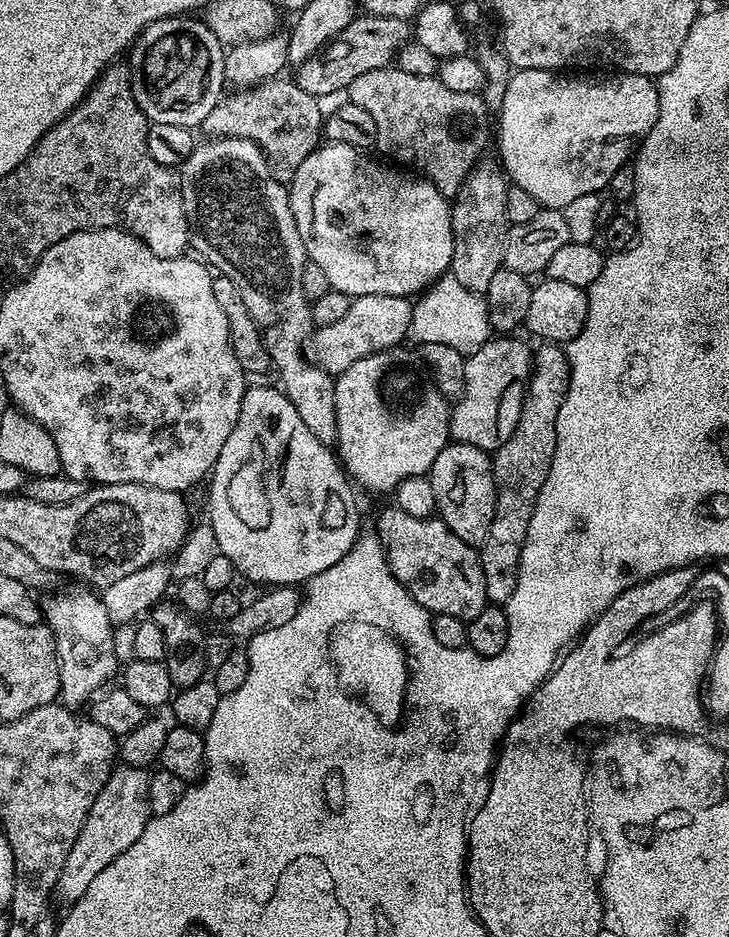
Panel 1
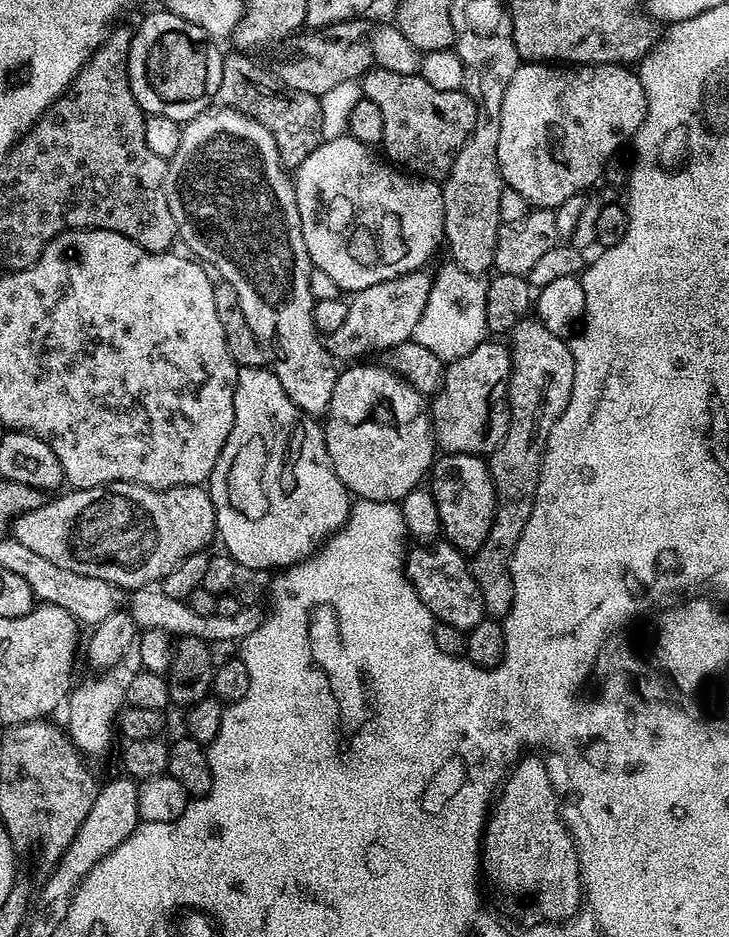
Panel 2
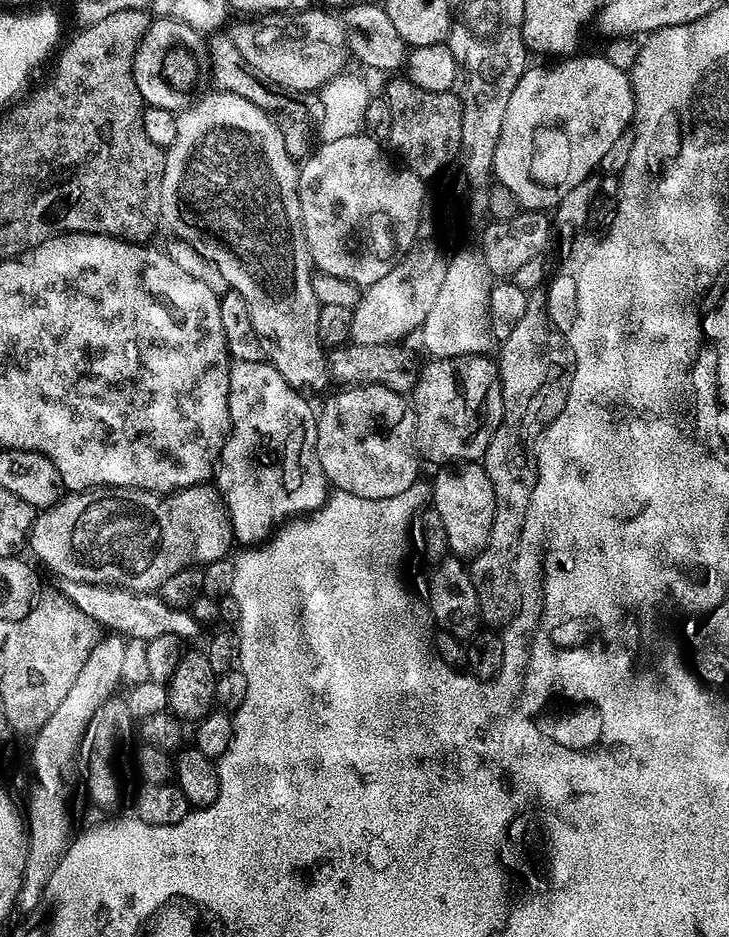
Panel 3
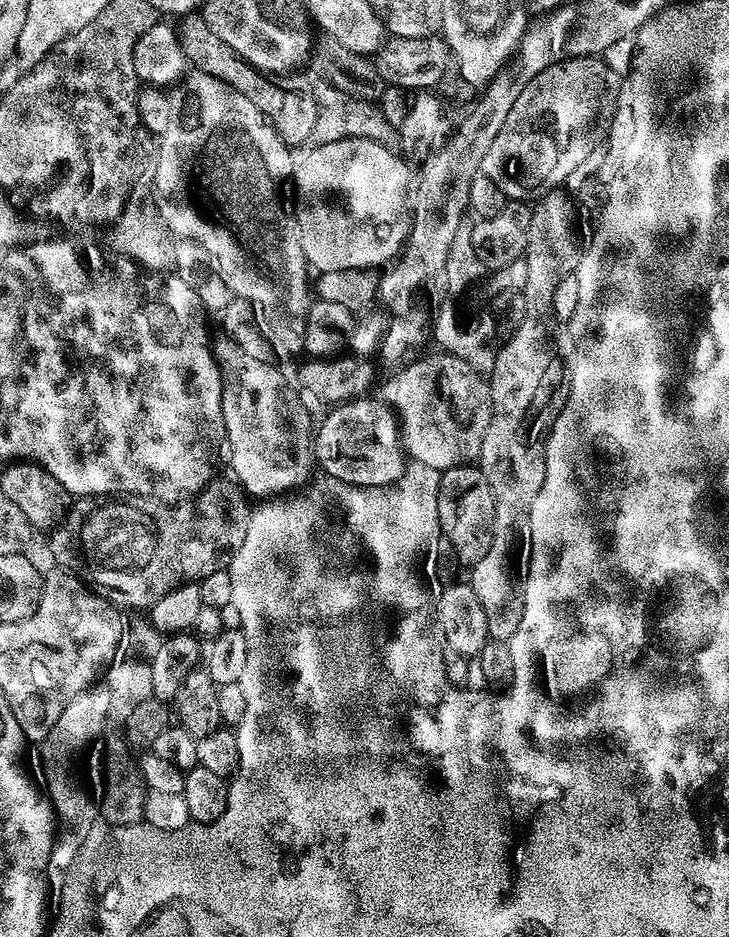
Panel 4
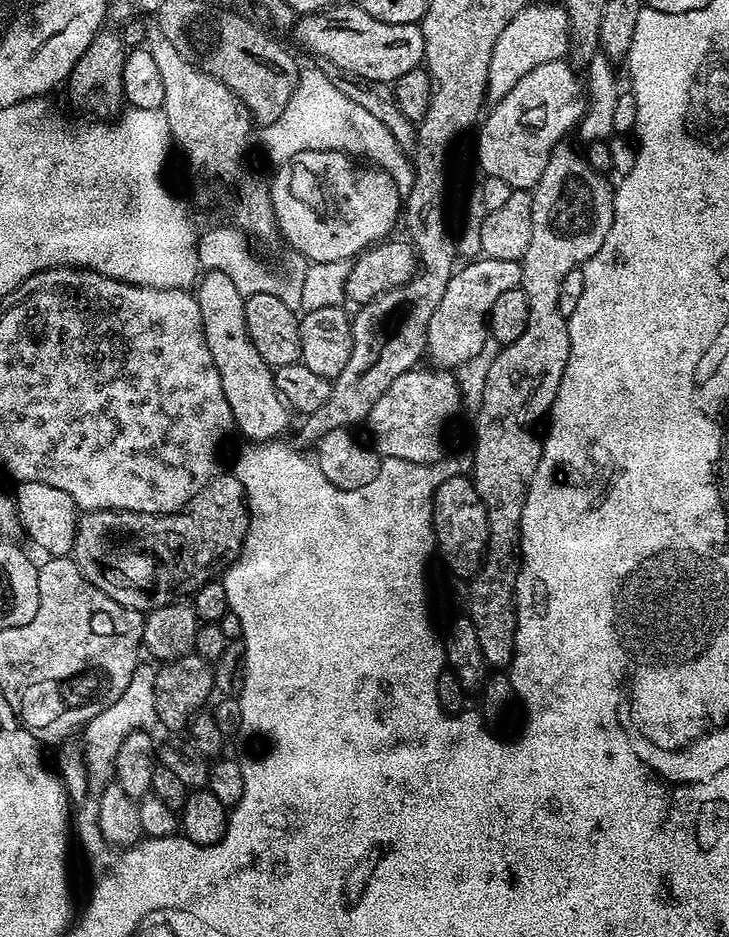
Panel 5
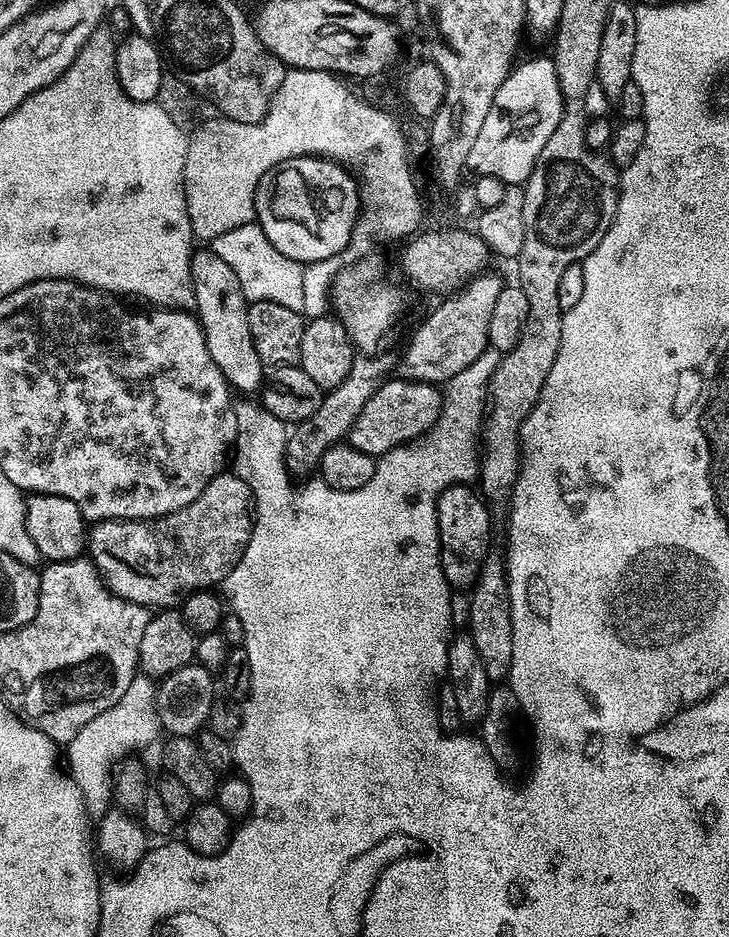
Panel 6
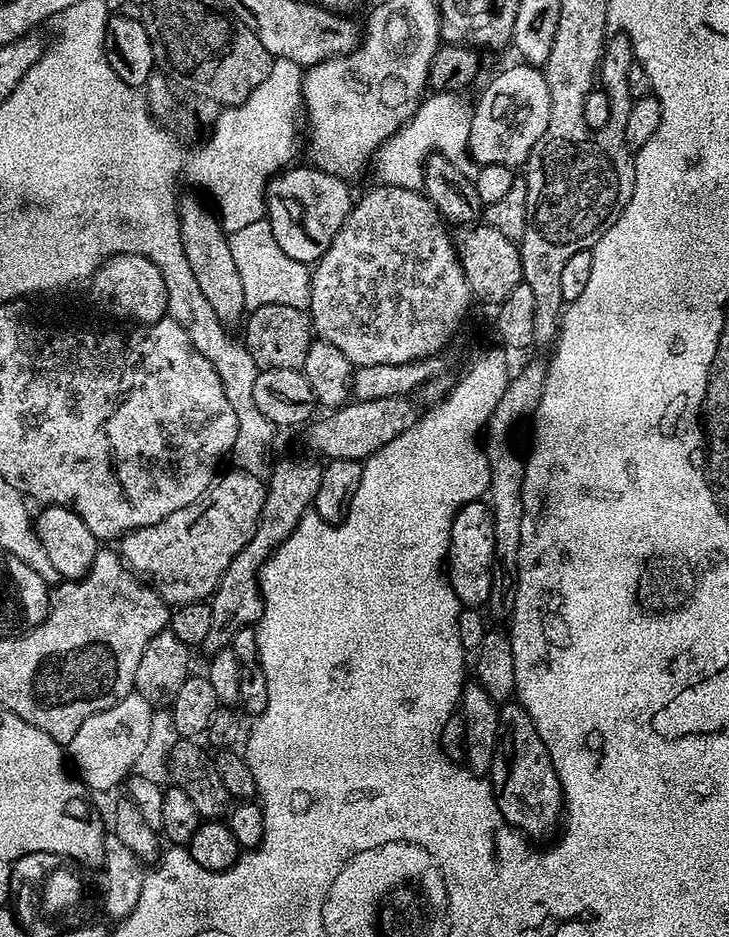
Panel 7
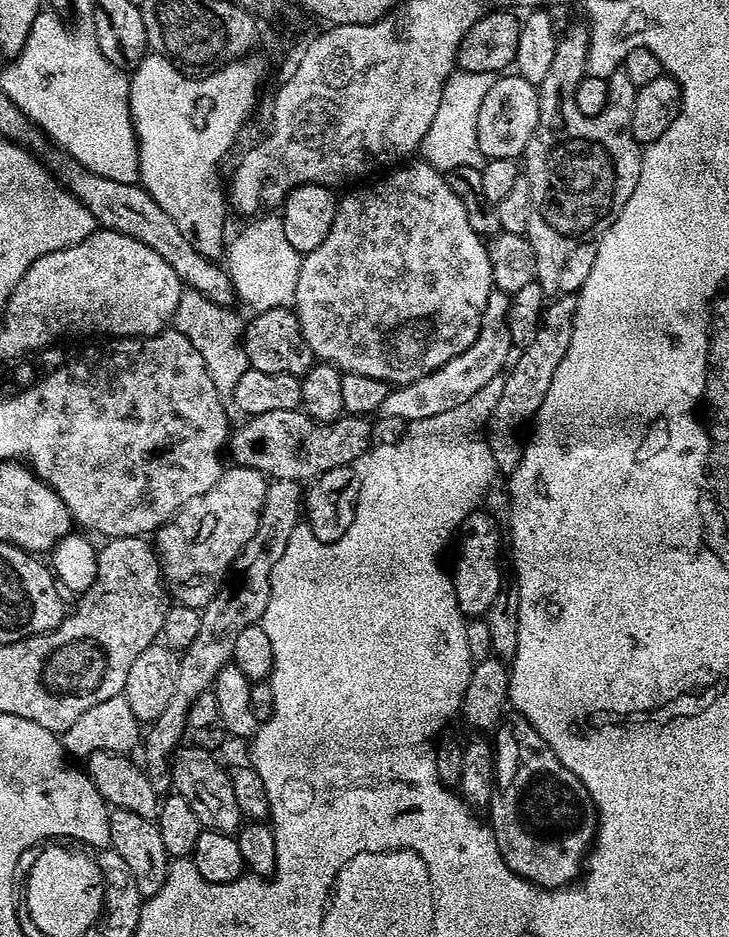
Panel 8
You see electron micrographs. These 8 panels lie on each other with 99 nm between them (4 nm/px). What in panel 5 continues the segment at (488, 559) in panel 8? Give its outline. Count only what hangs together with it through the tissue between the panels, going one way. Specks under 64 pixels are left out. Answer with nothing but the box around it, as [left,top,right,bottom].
[432,474,488,578]

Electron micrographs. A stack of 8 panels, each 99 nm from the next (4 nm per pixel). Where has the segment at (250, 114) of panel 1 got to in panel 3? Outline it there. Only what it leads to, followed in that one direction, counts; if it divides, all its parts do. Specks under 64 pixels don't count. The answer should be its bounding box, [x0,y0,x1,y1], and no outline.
[212,42,320,161]

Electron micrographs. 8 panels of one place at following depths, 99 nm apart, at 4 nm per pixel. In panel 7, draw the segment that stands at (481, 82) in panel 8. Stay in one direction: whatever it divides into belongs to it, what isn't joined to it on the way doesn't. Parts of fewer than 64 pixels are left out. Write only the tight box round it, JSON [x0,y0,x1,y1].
[374,91,478,189]

